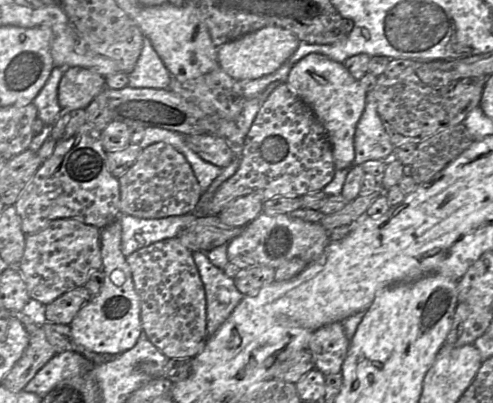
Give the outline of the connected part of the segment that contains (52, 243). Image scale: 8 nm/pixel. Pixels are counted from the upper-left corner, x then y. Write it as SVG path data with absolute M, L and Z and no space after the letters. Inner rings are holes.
M72 218L57 219L43 230L26 235L25 249L17 269L26 284L30 299L44 306L69 290L84 286L94 271L102 269L101 229Z

